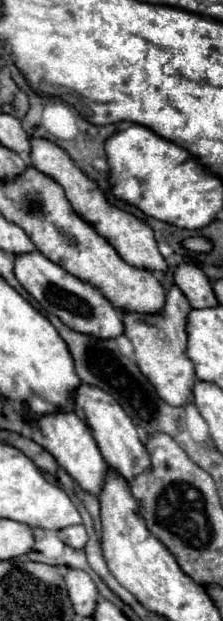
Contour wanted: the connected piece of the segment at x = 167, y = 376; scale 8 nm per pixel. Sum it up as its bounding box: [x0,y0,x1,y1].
[125,286,195,406]

